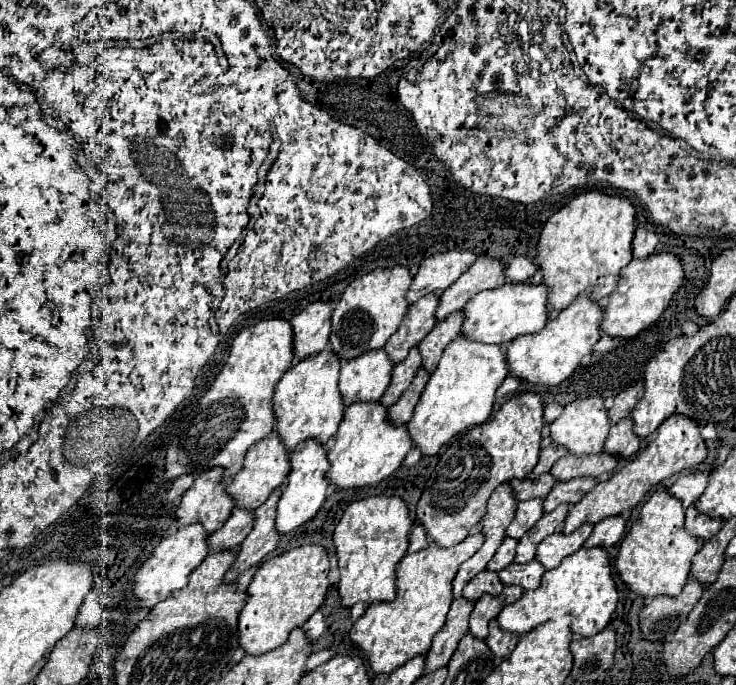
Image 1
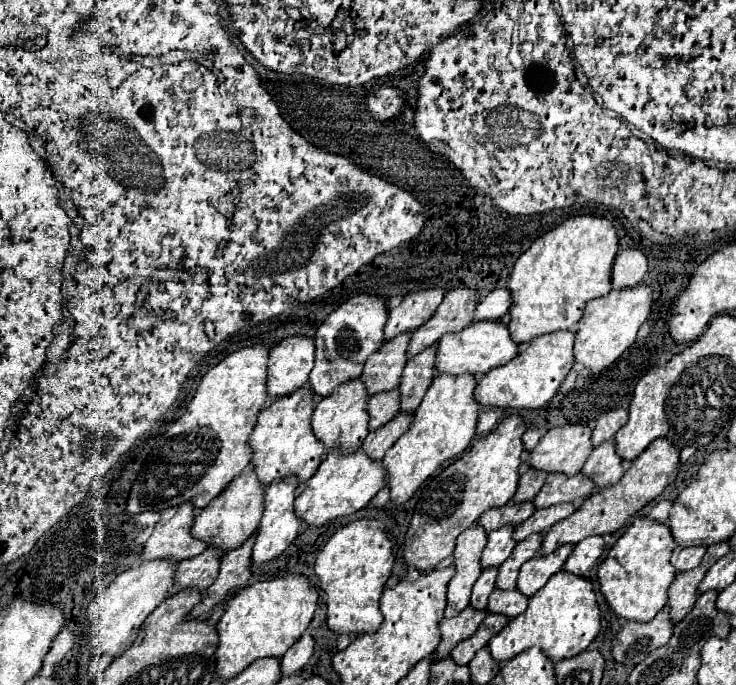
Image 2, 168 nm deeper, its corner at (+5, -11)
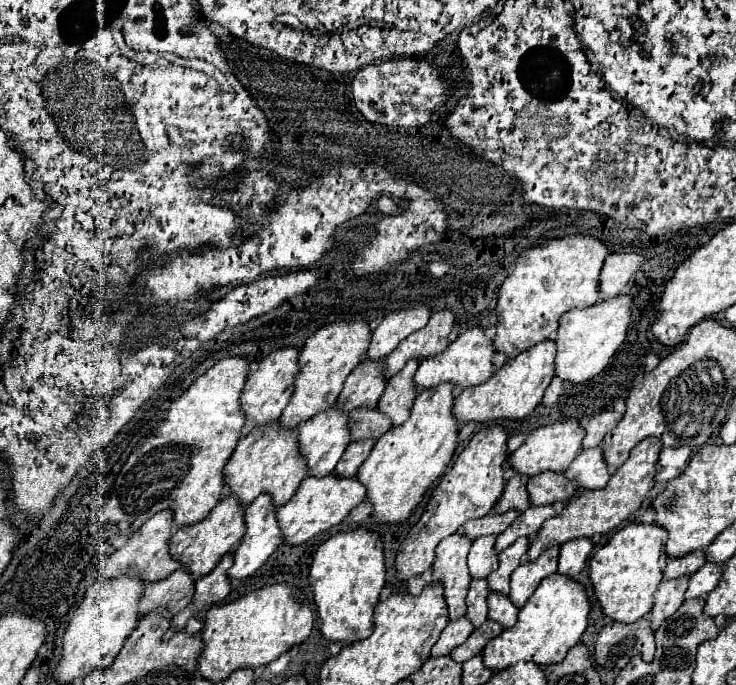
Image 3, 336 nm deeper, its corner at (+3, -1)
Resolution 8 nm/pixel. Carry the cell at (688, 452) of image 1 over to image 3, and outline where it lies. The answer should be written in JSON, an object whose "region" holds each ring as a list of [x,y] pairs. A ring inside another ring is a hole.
{"region":[[[646,437],[644,441],[640,441],[630,451],[628,461],[616,469],[616,473],[612,475],[612,479],[608,481],[606,487],[586,489],[586,491],[578,493],[574,499],[570,499],[570,503],[564,507],[564,511],[560,515],[552,517],[550,521],[546,521],[546,525],[542,525],[542,529],[530,543],[528,559],[536,559],[544,549],[548,549],[552,545],[562,545],[562,543],[566,543],[570,539],[578,539],[578,537],[592,537],[596,533],[608,533],[608,531],[620,527],[622,521],[626,521],[632,513],[636,513],[640,509],[642,501],[654,487],[654,475],[658,471],[660,451],[662,451],[662,441],[658,441],[656,437]]]}

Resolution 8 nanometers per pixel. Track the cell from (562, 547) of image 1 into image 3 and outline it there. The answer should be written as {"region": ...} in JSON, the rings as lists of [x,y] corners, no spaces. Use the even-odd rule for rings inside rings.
{"region":[[[550,547],[546,549],[536,561],[524,561],[518,565],[518,569],[512,573],[512,583],[510,583],[510,599],[518,605],[524,607],[528,597],[536,591],[540,581],[558,569],[558,553],[560,547]]]}

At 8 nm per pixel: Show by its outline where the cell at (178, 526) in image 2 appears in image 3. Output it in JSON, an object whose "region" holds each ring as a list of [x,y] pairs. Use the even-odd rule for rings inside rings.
{"region":[[[164,509],[158,511],[154,517],[150,517],[136,533],[132,533],[132,537],[128,539],[128,543],[124,547],[120,547],[118,551],[114,551],[106,563],[104,569],[98,569],[100,579],[110,579],[110,577],[118,577],[118,573],[124,571],[136,571],[142,573],[144,581],[158,581],[166,575],[170,575],[172,571],[180,569],[180,561],[174,559],[168,551],[168,543],[170,543],[170,533],[174,527],[174,511],[172,509]]]}

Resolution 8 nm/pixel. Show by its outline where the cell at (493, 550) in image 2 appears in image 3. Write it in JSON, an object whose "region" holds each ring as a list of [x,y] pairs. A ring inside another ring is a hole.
{"region":[[[486,535],[478,537],[478,541],[472,543],[472,549],[468,553],[468,569],[474,579],[488,577],[492,571],[498,569],[496,537],[498,535]]]}

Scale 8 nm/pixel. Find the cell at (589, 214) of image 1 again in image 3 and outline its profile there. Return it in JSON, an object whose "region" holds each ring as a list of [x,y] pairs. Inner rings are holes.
{"region":[[[582,233],[546,239],[542,245],[518,255],[514,271],[504,279],[498,293],[496,351],[504,351],[512,359],[524,349],[556,337],[558,321],[566,309],[594,305],[600,295],[598,281],[606,255],[608,249],[598,237]]]}

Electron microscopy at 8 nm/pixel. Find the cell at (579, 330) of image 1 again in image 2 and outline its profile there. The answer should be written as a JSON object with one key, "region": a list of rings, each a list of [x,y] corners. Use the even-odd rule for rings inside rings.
{"region":[[[556,331],[532,339],[520,355],[516,355],[506,365],[492,369],[476,383],[474,389],[476,403],[494,409],[538,409],[546,405],[556,395],[562,379],[574,365],[572,345],[574,345],[572,331]]]}

